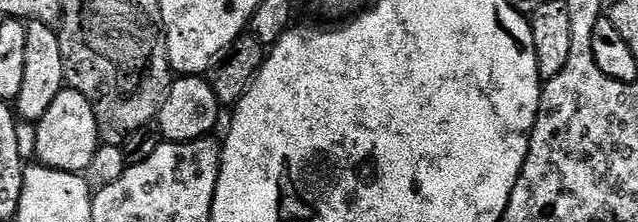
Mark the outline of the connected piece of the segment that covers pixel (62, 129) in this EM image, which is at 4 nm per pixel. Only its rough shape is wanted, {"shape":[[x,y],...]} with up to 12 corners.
{"shape":[[61,91],[37,127],[41,166],[84,173],[100,146],[84,93]]}

